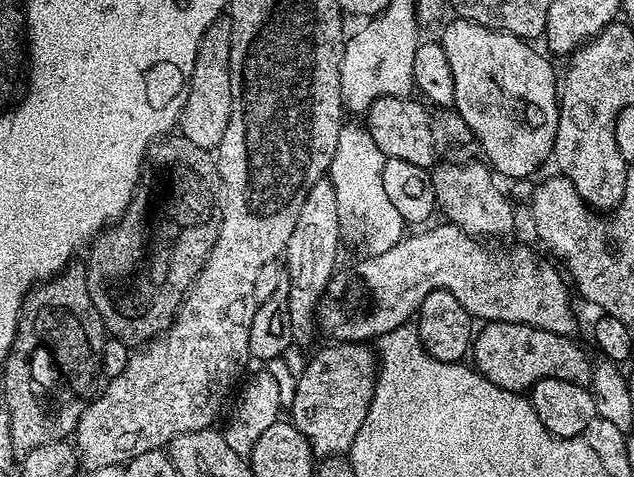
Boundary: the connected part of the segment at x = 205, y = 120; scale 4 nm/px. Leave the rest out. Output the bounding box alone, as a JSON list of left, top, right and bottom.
[180,18,232,150]

